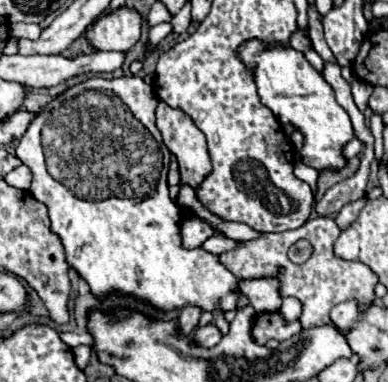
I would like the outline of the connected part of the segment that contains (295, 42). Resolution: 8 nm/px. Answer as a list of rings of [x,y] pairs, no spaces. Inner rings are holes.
[[[295,29],[295,33],[291,35],[289,43],[291,43],[293,49],[297,49],[297,51],[301,51],[301,53],[305,53],[305,51],[311,47],[311,45],[309,45],[309,39],[303,35],[301,29]]]

